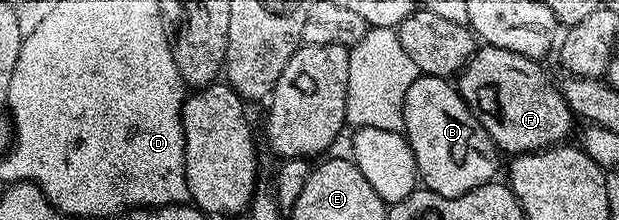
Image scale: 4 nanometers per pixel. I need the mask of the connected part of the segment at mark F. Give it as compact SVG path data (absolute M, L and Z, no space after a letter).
M482 44L456 78L461 98L502 154L536 153L570 140L575 115L560 88L549 82L541 65L544 64L532 57Z

